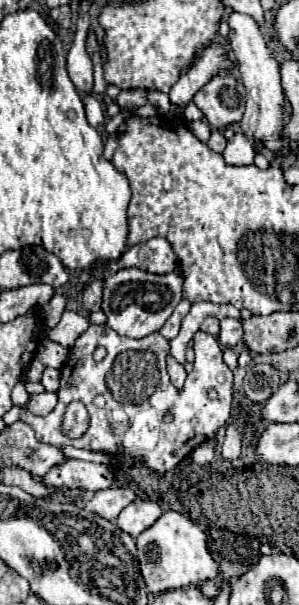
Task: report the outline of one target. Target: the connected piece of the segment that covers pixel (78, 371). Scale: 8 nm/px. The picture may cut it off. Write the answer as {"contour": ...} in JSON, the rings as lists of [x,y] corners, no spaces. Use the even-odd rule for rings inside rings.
{"contour":[[[90,325],[76,341],[76,355],[72,347],[60,369],[58,405],[54,411],[48,415],[34,415],[22,407],[20,419],[34,429],[40,443],[54,447],[72,445],[76,449],[102,451],[108,455],[130,455],[158,473],[172,471],[202,441],[216,435],[232,413],[232,371],[222,361],[218,339],[198,331],[192,341],[196,355],[194,367],[184,381],[184,389],[176,391],[166,373],[166,357],[170,355],[168,339],[160,333],[130,339],[116,335],[106,325]],[[100,345],[106,347],[108,355],[102,361],[94,361],[92,355]],[[210,389],[218,391],[216,401],[208,399]],[[70,401],[82,401],[90,413],[90,427],[82,439],[68,439],[62,435],[62,415]],[[166,411],[172,411],[172,423],[164,423]]]}

